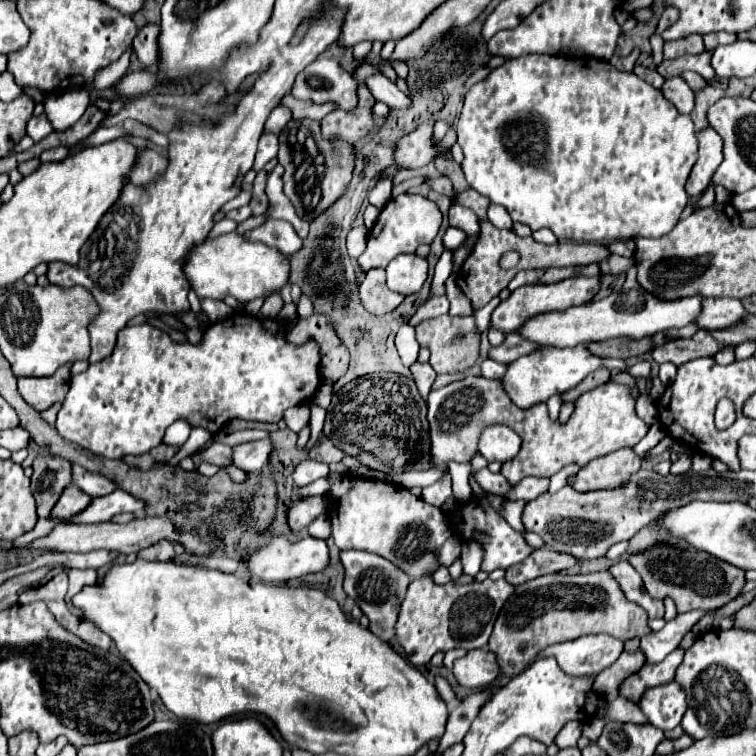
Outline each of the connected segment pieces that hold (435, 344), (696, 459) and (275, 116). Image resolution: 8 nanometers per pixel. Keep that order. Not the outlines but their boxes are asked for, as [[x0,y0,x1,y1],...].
[[415,316,479,374],[691,452,712,472],[265,106,291,134]]

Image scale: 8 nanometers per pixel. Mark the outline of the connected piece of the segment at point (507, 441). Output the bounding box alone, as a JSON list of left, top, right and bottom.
[477,424,521,462]

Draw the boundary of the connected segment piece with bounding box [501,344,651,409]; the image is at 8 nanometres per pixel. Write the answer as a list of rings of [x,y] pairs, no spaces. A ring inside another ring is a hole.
[[[581,344],[581,346],[569,348],[569,350],[553,350],[553,348],[535,350],[535,352],[527,354],[527,356],[517,358],[515,362],[511,362],[507,366],[507,372],[501,376],[501,386],[509,394],[509,398],[513,402],[517,402],[519,408],[529,409],[535,404],[547,402],[553,394],[563,394],[563,392],[575,388],[589,372],[597,370],[599,366],[605,366],[610,371],[613,369],[619,372],[626,371],[634,377],[649,377],[651,371],[651,365],[646,360],[641,360],[629,367],[622,359],[599,358],[599,356],[591,354],[585,344]]]

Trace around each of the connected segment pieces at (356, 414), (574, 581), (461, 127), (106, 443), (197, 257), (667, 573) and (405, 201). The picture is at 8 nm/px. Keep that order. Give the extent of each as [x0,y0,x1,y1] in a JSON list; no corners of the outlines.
[[325,374,435,474],[487,572,649,676],[455,54,697,244],[57,312,319,460],[183,232,291,304],[629,544,745,612],[357,194,441,272]]

